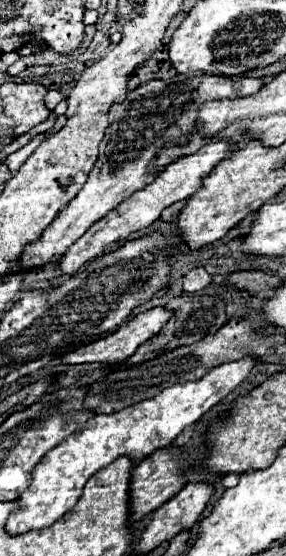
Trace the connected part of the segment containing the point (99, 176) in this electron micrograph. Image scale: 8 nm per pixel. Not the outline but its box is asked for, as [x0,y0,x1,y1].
[18,76,266,270]

